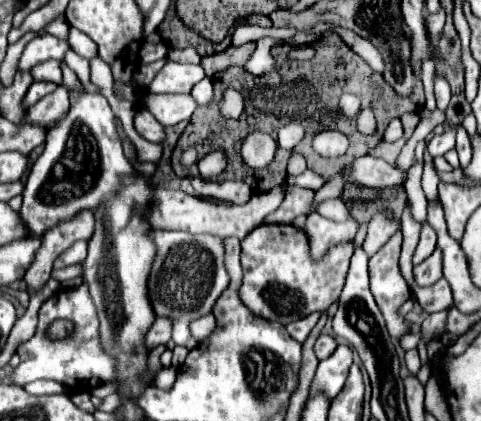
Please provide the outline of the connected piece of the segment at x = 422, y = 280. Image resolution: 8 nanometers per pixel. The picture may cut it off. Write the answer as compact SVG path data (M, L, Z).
M434 250L422 264L414 266L414 280L418 286L430 286L442 278L442 252Z

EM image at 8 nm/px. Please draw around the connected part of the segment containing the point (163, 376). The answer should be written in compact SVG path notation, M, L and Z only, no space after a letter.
M162 368L162 370L156 374L154 384L160 386L160 388L170 388L170 386L174 384L174 378L176 378L176 370L174 370L174 368Z

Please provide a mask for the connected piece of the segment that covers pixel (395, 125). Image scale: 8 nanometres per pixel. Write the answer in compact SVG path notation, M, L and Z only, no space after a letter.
M392 120L388 124L386 132L384 132L384 140L386 142L396 142L400 136L402 136L402 124L400 124L400 120Z

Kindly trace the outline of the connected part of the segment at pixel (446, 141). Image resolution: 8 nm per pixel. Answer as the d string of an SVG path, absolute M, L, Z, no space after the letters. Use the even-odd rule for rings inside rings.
M456 126L454 128L446 128L444 134L434 136L428 144L428 152L432 156L444 156L446 152L456 148Z

